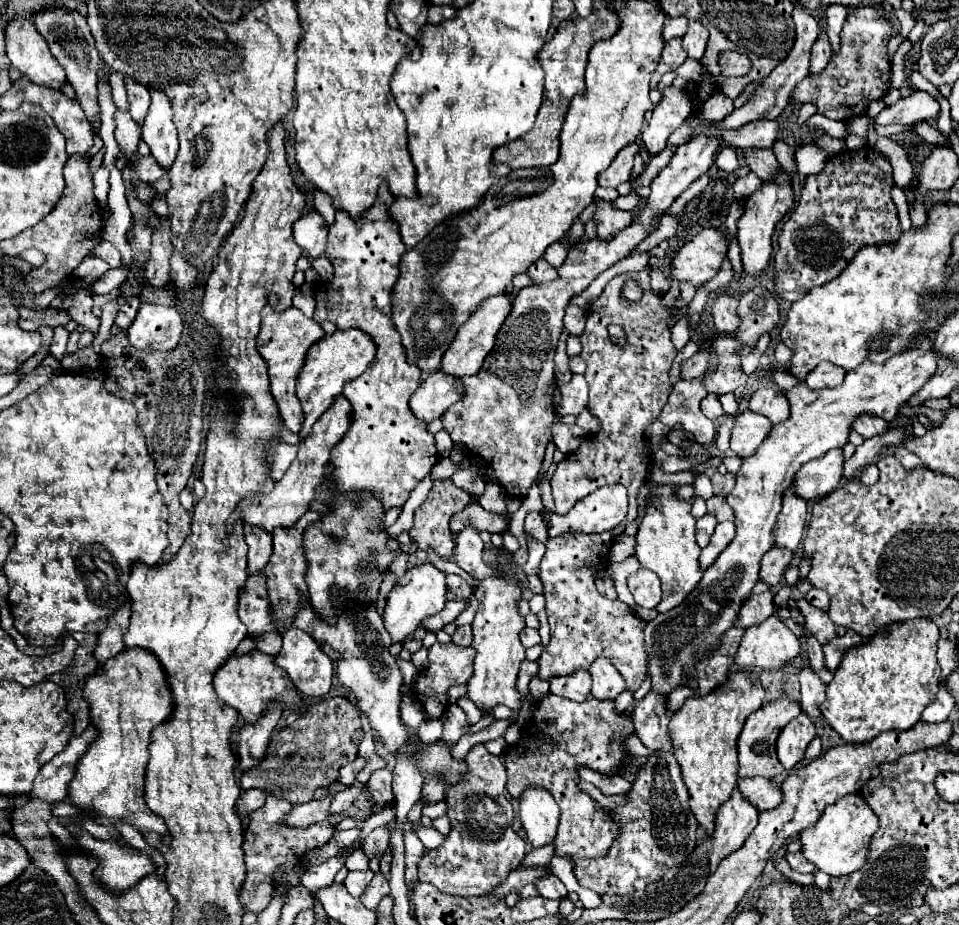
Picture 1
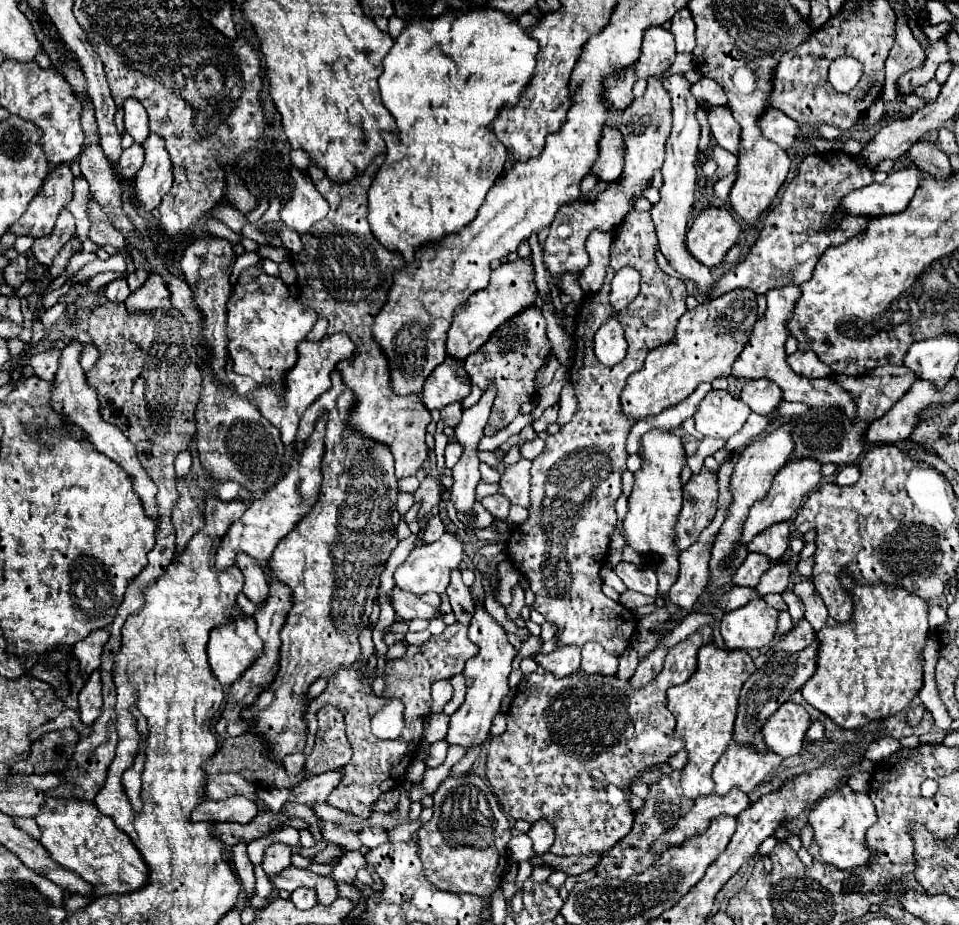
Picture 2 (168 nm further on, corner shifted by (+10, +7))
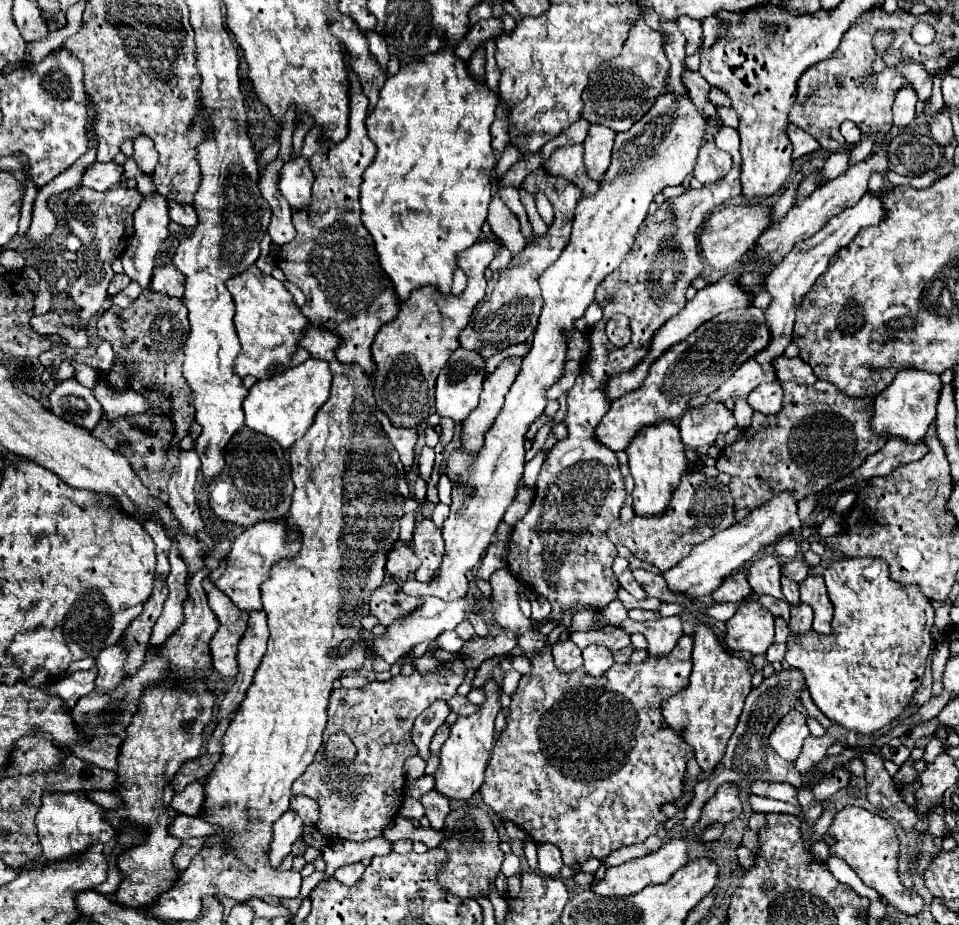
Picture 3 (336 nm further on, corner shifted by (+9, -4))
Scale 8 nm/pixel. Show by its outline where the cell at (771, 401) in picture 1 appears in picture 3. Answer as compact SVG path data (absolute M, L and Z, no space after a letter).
M779 382L761 384L751 392L747 402L755 412L763 412L765 416L777 414L781 410L781 402L783 402L783 388Z

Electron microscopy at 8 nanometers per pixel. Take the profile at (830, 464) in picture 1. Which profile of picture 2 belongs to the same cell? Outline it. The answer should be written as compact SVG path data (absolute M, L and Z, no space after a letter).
M792 461L790 465L782 467L776 473L776 477L774 477L774 481L772 481L766 497L760 499L760 501L756 501L750 507L750 513L748 513L748 517L746 517L746 521L742 525L740 541L744 545L748 545L758 533L762 533L764 529L768 529L770 525L776 525L776 523L784 523L784 521L794 519L796 511L802 507L802 503L808 497L808 493L812 493L818 487L820 477L822 477L820 475L820 467L822 465L818 461Z

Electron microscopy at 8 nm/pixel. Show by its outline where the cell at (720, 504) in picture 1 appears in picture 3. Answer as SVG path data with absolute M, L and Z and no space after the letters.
M823 380L811 386L787 382L783 388L783 410L775 416L755 412L749 430L735 444L727 446L717 460L717 470L731 476L729 490L735 508L753 510L783 490L795 492L797 500L809 492L819 492L859 468L887 440L887 436L875 436L869 424L873 412L871 398L847 396Z

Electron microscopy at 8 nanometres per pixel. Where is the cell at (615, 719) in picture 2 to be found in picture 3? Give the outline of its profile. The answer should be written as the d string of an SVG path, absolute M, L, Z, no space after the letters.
M499 568L491 574L489 578L489 584L493 588L493 596L491 596L491 606L493 606L493 618L497 620L497 624L501 628L507 628L507 630L513 630L517 636L519 636L519 648L523 648L525 656L529 656L533 660L533 670L531 674L523 676L519 680L519 686L511 698L511 704L509 704L509 710L511 714L507 716L507 730L497 736L495 740L495 748L491 752L491 760L489 760L489 766L487 766L487 772L485 772L485 782L483 786L479 788L481 792L481 798L483 802L497 814L501 816L503 820L511 820L515 822L519 828L523 828L537 844L543 844L543 842L551 842L555 844L561 854L563 854L563 862L567 866L573 866L573 864L583 864L587 862L589 858L605 858L609 856L613 850L621 848L621 846L631 846L631 844L637 844L637 842L643 842L647 836L651 834L657 834L657 826L659 824L665 824L667 816L663 816L659 812L659 806L665 804L665 802L673 802L675 798L681 796L681 780L685 776L685 766L687 762L693 758L693 748L683 742L671 728L667 728L665 722L659 722L663 720L661 718L661 704L665 698L677 694L679 690L683 690L687 684L689 684L689 674L691 674L691 668L693 668L693 660L691 660L691 650L693 650L693 636L681 636L677 646L673 648L673 652L661 660L653 660L653 658L647 658L643 664L639 666L631 666L631 664L615 664L613 668L609 668L609 672L601 678L593 678L589 676L583 668L571 672L571 674L565 674L565 672L559 672L553 664L553 656L551 652L545 648L545 638L547 636L541 636L539 632L535 632L531 628L531 620L527 616L523 616L521 608L519 608L519 582L511 576L511 572L507 568Z

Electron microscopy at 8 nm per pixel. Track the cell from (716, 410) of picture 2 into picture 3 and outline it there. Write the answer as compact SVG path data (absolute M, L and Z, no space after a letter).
M707 400L699 408L689 408L679 420L681 440L689 448L713 446L717 436L727 434L731 428L735 428L733 412L715 400Z

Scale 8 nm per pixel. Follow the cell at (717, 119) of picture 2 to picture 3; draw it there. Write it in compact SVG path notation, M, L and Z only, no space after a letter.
M685 70L685 74L683 74L683 82L687 84L689 96L691 96L691 100L695 100L695 106L699 108L699 112L703 112L703 116L707 116L707 120L717 118L715 104L711 104L711 100L707 98L709 88L711 88L709 82L699 72L689 72L689 70Z

